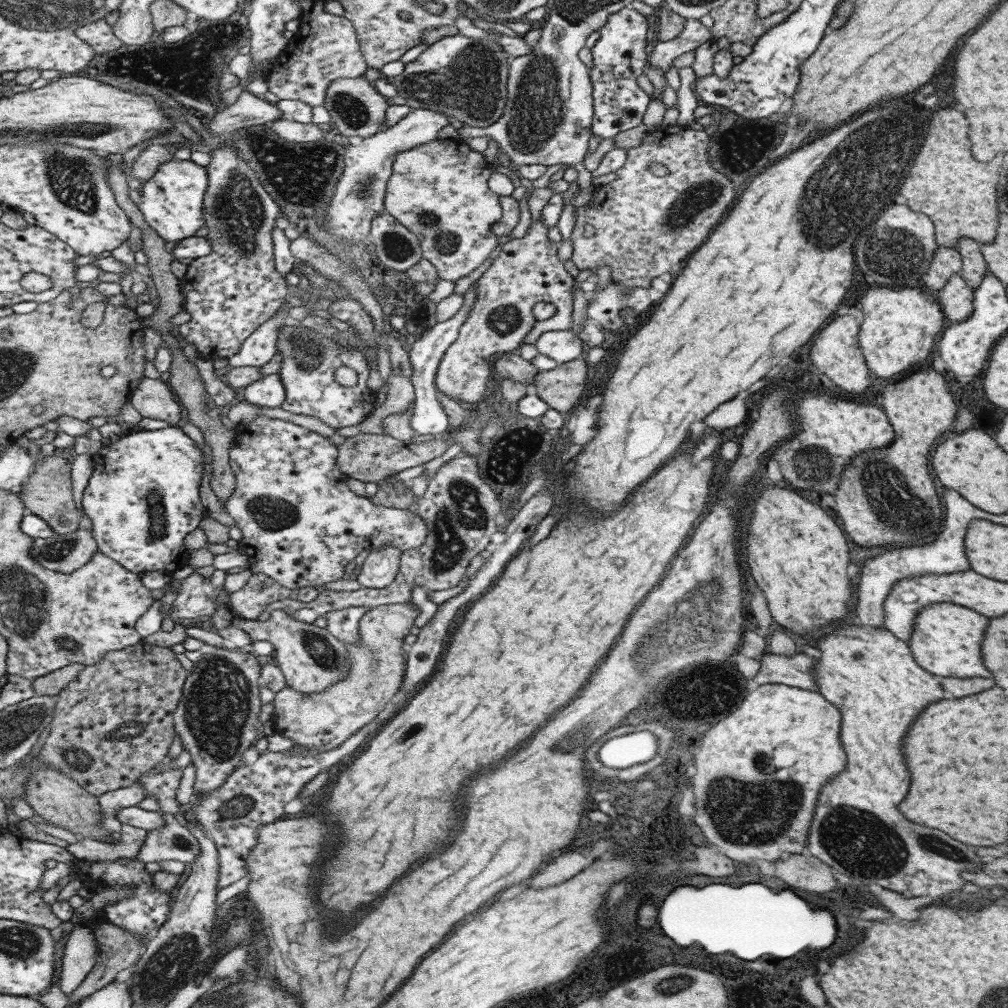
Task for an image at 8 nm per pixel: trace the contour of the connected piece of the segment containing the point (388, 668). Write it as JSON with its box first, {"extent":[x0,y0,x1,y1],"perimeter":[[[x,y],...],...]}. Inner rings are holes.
{"extent":[271,600,419,752],"perimeter":[[[410,600],[401,604],[385,604],[367,609],[358,620],[358,638],[360,638],[358,643],[344,644],[349,659],[347,678],[335,682],[334,685],[318,693],[303,694],[287,686],[275,693],[275,698],[272,701],[274,713],[271,718],[274,732],[283,738],[291,739],[293,744],[298,746],[293,747],[292,752],[325,752],[337,748],[342,742],[349,739],[351,734],[355,734],[361,726],[371,722],[383,710],[383,706],[393,700],[404,675],[406,646],[403,643],[403,638],[409,634],[413,619],[418,614],[419,610]]]}

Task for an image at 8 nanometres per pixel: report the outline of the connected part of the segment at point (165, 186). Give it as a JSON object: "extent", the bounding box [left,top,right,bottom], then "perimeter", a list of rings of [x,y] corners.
{"extent":[138,159,209,246],"perimeter":[[[171,159],[162,164],[157,174],[142,183],[142,201],[138,205],[144,218],[170,246],[175,246],[187,238],[195,237],[195,232],[205,225],[205,195],[209,190],[208,167],[199,166],[193,160]]]}

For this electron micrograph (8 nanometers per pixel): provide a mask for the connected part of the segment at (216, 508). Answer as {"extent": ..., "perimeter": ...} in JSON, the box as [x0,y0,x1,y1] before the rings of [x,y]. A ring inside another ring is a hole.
{"extent":[199,432,235,526],"perimeter":[[[202,432],[202,448],[203,457],[205,458],[205,468],[203,468],[203,476],[201,479],[201,490],[199,490],[199,496],[201,496],[201,502],[205,506],[206,516],[217,520],[220,524],[227,524],[227,526],[235,525],[234,519],[228,514],[228,512],[222,507],[218,501],[218,497],[214,494],[210,486],[210,480],[212,476],[212,453],[211,446],[205,440],[205,434]]]}

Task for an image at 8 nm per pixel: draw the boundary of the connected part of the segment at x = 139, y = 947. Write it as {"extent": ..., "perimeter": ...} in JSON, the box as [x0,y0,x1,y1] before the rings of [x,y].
{"extent":[68,922,148,1005],"perimeter":[[[110,922],[99,924],[96,929],[96,936],[97,942],[102,946],[100,952],[103,952],[103,955],[100,955],[101,957],[97,964],[87,975],[87,978],[85,978],[81,983],[81,986],[78,986],[78,989],[74,990],[70,994],[68,1002],[69,1005],[77,1004],[77,1002],[81,1003],[88,996],[95,994],[95,992],[111,984],[115,978],[117,978],[117,974],[119,974],[121,970],[131,968],[133,964],[137,964],[139,958],[143,956],[145,952],[145,946],[148,944],[142,936],[138,936],[138,934],[134,934],[134,932],[126,930],[126,928],[122,928],[122,926],[117,926],[116,924],[111,924]]]}

